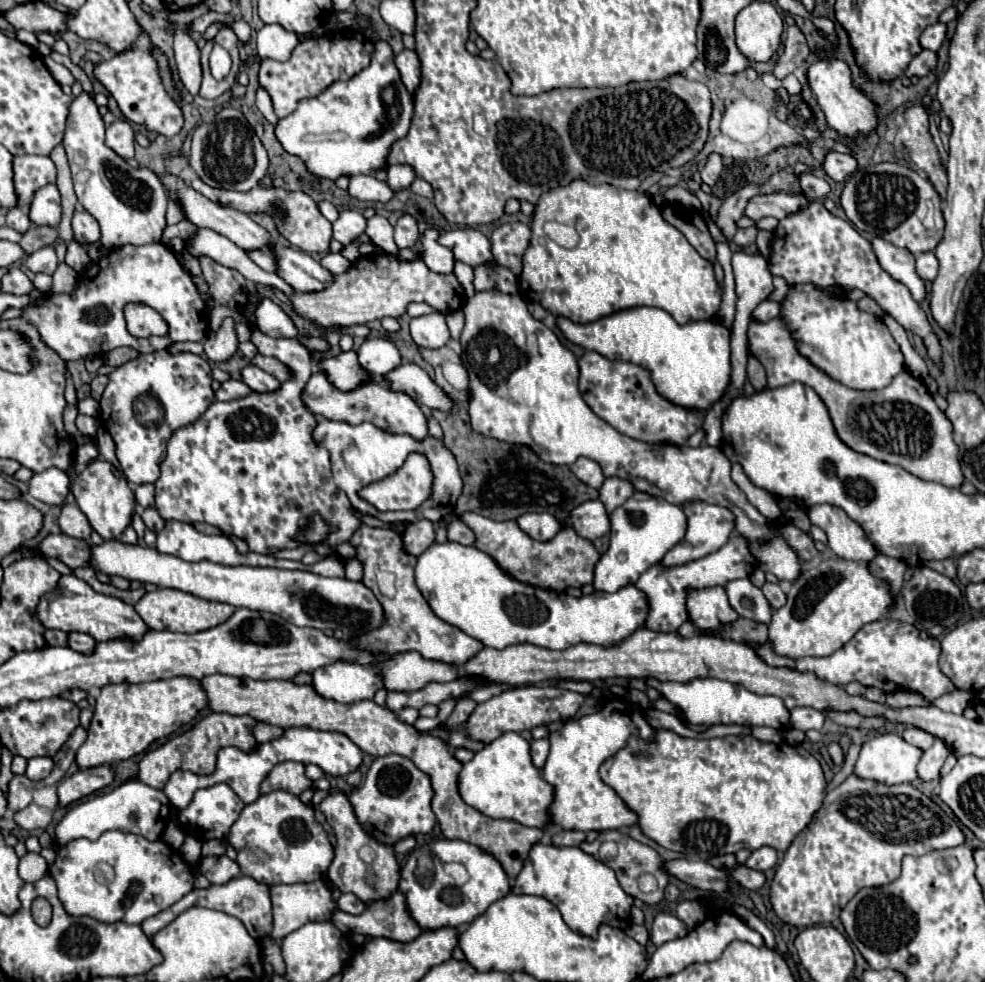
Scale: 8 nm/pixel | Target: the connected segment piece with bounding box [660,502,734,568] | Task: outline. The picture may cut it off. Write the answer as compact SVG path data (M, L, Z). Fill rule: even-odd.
M690 502L690 504L684 504L684 514L688 518L686 538L680 544L676 544L670 552L666 552L666 556L660 562L666 568L682 566L702 556L708 556L710 552L716 552L718 548L722 548L722 544L726 544L726 540L730 538L730 532L734 530L734 514L722 506L714 506L706 502Z

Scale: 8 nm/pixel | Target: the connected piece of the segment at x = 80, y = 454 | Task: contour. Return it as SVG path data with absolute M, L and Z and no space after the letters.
M84 444L84 446L80 446L76 450L76 462L78 462L78 466L86 466L86 464L90 464L96 458L98 458L98 448L92 446L92 444Z

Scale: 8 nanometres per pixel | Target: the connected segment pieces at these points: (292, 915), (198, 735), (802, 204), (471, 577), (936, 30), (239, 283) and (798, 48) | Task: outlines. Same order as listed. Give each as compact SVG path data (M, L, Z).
M316 880L316 882L310 882L310 884L272 886L270 894L272 894L272 916L274 916L272 936L276 940L280 940L286 934L298 930L302 924L308 924L308 922L314 922L314 920L330 920L332 912L338 910L338 904L332 898L330 886L326 882L322 882L322 880Z
M208 714L200 722L196 722L188 732L178 734L158 746L156 750L148 750L144 758L138 762L138 774L134 780L140 780L152 788L164 788L170 774L176 770L190 770L194 774L212 774L216 766L216 754L224 746L242 748L242 752L252 752L256 748L256 738L252 728L258 724L252 716L232 716L232 714Z
M772 192L772 194L756 194L748 206L746 206L746 216L758 222L764 216L774 216L778 220L800 212L806 208L808 200L800 192Z
M458 542L432 544L418 556L414 576L416 586L438 618L480 640L484 646L498 650L520 642L532 642L550 650L562 650L578 642L612 646L636 628L642 628L648 612L644 592L632 584L614 594L596 590L574 598L564 592L518 582L492 556L476 546L462 546Z
M942 22L938 24L932 24L928 26L924 32L922 32L922 38L920 38L920 44L922 48L928 48L928 50L938 50L942 46L942 42L946 40L946 26Z
M200 256L198 260L216 304L228 304L232 296L238 294L246 284L244 276L238 276L238 272L234 272L232 268L222 268L222 264L210 260L208 256Z
M796 24L788 26L786 40L784 40L784 52L778 58L778 64L774 68L774 76L780 80L786 78L790 72L804 66L804 62L808 60L808 54L810 54L810 50L808 50L802 30Z

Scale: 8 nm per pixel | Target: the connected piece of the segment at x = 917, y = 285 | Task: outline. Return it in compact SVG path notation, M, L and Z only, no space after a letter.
M878 236L872 240L872 248L874 248L874 254L876 254L880 266L894 280L908 286L912 298L920 302L924 298L926 290L924 290L924 282L918 278L918 274L914 270L914 256L906 248L896 248L894 244L890 244Z

